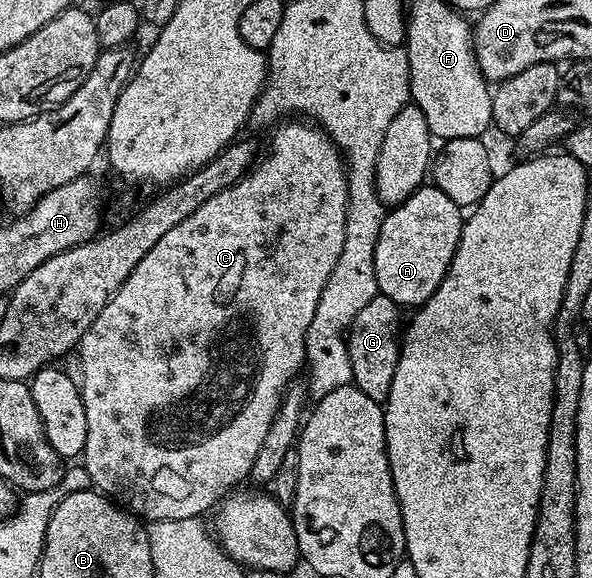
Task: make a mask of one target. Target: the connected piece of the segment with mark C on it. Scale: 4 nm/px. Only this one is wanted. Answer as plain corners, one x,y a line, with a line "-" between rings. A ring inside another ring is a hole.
300,119
285,120
283,123
277,124
271,132
272,131
272,142
268,145
269,157
266,158
265,161
263,158
255,168
245,173
244,176
241,177
236,184
231,185
229,189
226,191
218,191
218,195
206,199
206,203
202,203
202,207
198,207
198,211
194,211
194,215
189,215
187,219
182,219
182,223
178,223
178,227
174,227
166,235
162,235
162,239
158,239
158,243
154,243
154,247
150,247
150,251
143,257
142,263
138,263
138,267
134,267
134,271
130,271
126,283
122,283
122,287
118,287
118,291
108,300
106,307
102,307
98,319
94,319
94,323
90,323
90,327
82,335
78,346
78,354
80,353
78,384
80,387
80,398
82,398
84,406
86,407
86,447
82,454
82,463
90,475
93,486
95,486
99,492
103,493
105,497
119,503
123,508
131,511
137,518
143,519
145,522
161,521
162,519
190,519
191,517
200,517
204,515
204,512
206,512
208,508
211,510
225,494
235,490
237,486
239,486
236,485
239,481
245,480
247,482
249,480
252,468
254,467
254,458
262,448
262,442
266,440
266,431
270,431
270,423
274,423
276,412
280,406
280,400
284,398
284,390
293,384
295,377
292,376
294,376
299,369
301,372
302,366
305,364
304,340
306,339
306,331
310,327
310,319
314,319
314,307
318,307
318,299
322,299
322,287
326,287
326,279
330,279
330,271
334,271
334,263
338,263
338,255
342,255
342,239
346,239
348,175
340,150
337,149
334,142
328,138
327,133
325,133
323,129
317,127
315,124
305,123

